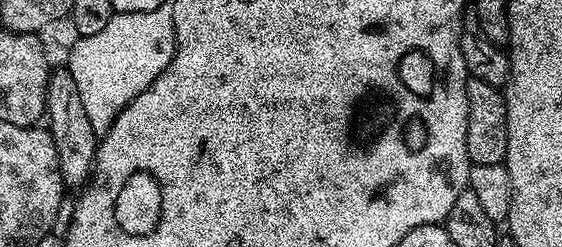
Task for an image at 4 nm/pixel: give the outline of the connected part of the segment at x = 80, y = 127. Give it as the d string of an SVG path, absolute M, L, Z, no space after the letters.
M67 67L53 71L48 78L46 94L46 131L52 135L54 150L58 150L58 166L62 170L65 189L80 190L89 183L96 162L98 133L90 126L90 118L86 118L86 110L82 110L82 98L78 95L78 86L74 86L74 78Z

